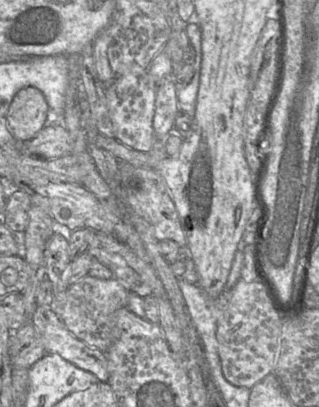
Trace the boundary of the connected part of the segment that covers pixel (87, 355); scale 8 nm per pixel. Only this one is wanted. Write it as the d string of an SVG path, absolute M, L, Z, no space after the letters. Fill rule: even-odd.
M37 305L30 322L48 353L57 353L76 367L94 374L100 381L109 379L106 353L76 338L50 306Z

